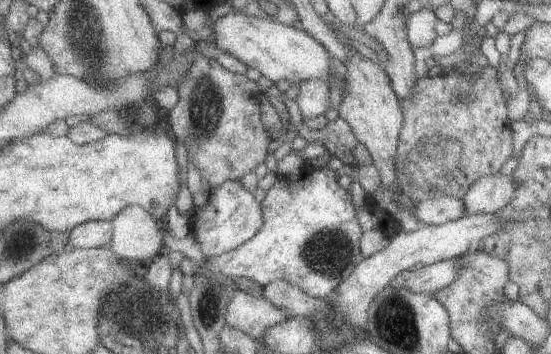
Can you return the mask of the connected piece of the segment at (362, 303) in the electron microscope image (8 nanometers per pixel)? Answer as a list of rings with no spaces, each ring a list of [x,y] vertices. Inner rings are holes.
[[[462,214],[458,219],[441,224],[423,224],[414,231],[399,231],[390,243],[372,257],[364,258],[355,270],[333,293],[333,305],[346,317],[346,323],[352,327],[366,327],[368,309],[381,291],[390,285],[390,280],[400,272],[417,266],[433,264],[440,260],[458,258],[470,251],[488,234],[494,233],[503,222],[494,214]]]

